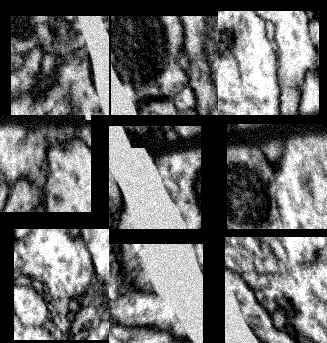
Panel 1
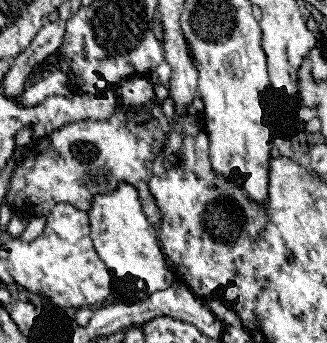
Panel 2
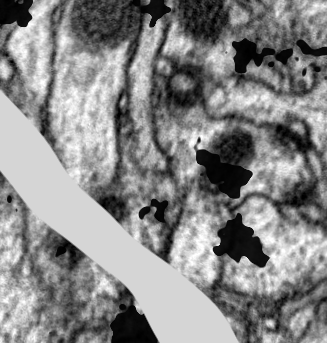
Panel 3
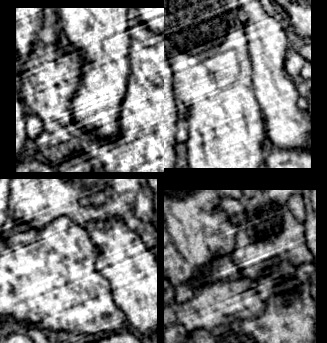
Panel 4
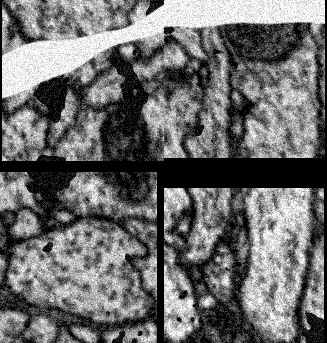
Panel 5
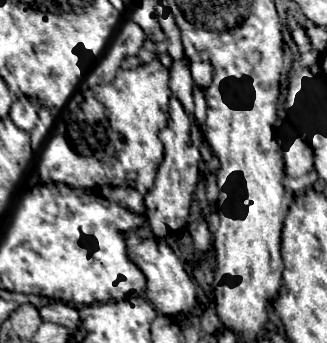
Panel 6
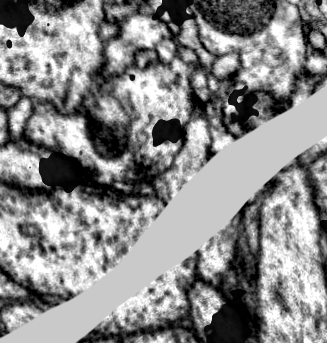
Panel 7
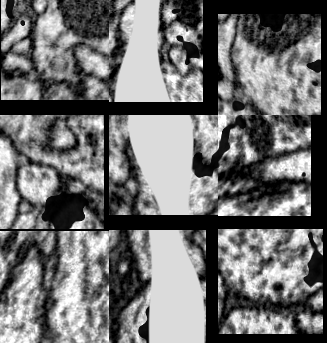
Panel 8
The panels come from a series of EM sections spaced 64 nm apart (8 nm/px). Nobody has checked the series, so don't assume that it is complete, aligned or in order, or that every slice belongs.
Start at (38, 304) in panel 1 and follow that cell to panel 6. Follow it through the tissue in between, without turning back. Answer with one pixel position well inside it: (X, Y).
(23, 325)

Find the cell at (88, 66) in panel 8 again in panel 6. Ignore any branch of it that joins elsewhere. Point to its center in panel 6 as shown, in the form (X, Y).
(201, 72)

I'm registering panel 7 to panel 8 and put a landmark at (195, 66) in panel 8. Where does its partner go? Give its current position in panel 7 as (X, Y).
(151, 59)

